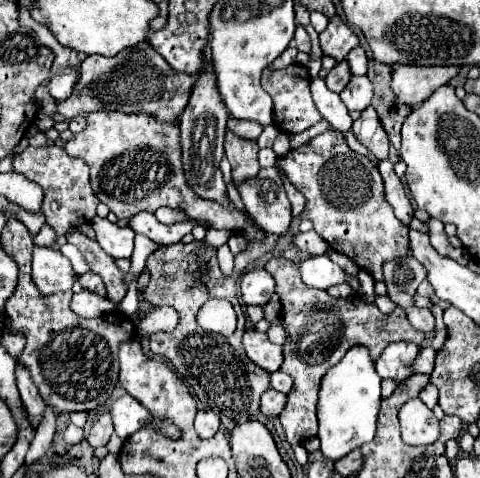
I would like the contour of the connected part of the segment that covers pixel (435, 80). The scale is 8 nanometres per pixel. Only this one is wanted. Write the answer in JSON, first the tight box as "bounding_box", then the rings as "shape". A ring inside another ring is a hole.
{"bounding_box":[391,64,459,108],"shape":[[[399,64],[393,70],[393,80],[391,88],[393,94],[403,102],[409,104],[411,108],[419,106],[425,98],[429,98],[439,86],[447,84],[459,68],[453,66],[409,66],[409,64]]]}

